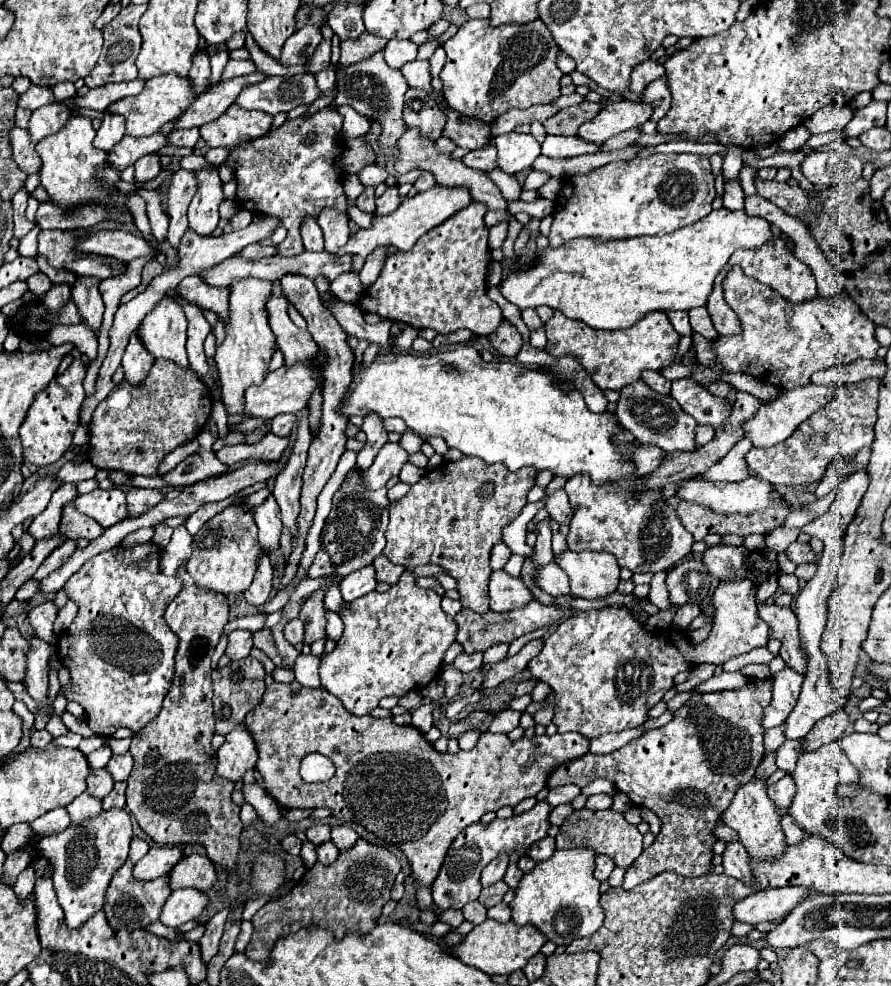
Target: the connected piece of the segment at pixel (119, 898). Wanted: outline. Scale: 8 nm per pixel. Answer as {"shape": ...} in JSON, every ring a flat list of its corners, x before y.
{"shape":[[128,860,112,878,110,882,110,890,106,894,106,906,104,906,104,912,106,912,106,918,110,922,110,926,114,926,116,930,120,928,126,928,126,930,142,930,146,928,148,924,154,924,160,920,160,914,162,914,162,908,164,908,164,902,166,898,172,894,172,888,170,888,170,876,162,876,162,878,156,878,156,880,150,880,150,882,138,882,132,878,132,862]]}

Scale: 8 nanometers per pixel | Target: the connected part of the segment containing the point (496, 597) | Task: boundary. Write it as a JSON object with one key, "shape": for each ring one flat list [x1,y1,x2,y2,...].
{"shape":[[504,570,490,576,490,610,510,612,526,606,532,600,532,592,524,586,522,578,512,578]]}

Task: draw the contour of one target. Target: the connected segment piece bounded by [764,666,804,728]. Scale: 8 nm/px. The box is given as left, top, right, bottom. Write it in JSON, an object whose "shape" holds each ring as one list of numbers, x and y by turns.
{"shape":[[786,666,784,670,776,672,772,676,772,704,768,706,768,710,764,710,764,728,772,728,782,724,790,710,796,706,798,702,798,694,800,694,800,686,802,686,802,674,792,670,790,666]]}

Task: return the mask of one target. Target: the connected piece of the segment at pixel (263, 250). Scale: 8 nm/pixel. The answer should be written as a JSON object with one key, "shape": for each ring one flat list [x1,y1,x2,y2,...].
{"shape":[[254,243,246,246,240,255,246,260,256,260,263,257,271,257,276,255,276,246,262,246,259,243]]}

